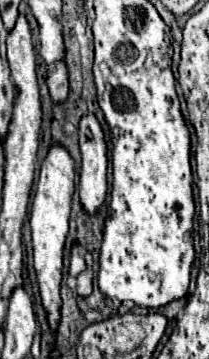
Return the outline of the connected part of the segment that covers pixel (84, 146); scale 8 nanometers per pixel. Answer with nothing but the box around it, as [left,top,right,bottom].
[78,114,108,214]

